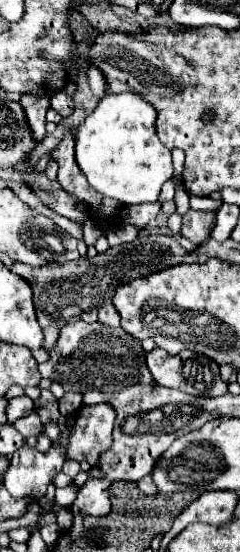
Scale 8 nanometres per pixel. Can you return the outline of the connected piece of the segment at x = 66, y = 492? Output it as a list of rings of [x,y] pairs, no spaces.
[[[75,486],[57,488],[57,492],[55,492],[55,503],[59,506],[67,506],[67,504],[73,502],[75,496],[77,496],[77,488],[75,488]]]

